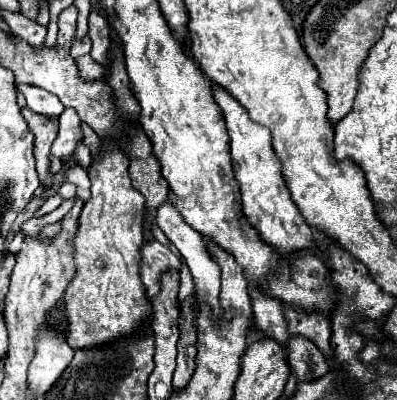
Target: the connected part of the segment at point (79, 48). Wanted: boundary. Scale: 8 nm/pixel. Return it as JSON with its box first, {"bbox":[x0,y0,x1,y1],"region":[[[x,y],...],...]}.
{"bbox":[71,34,91,58],"region":[[[85,34],[81,40],[73,42],[71,54],[73,54],[73,58],[79,58],[83,54],[89,54],[89,50],[91,50],[91,38],[89,38],[89,34]]]}

